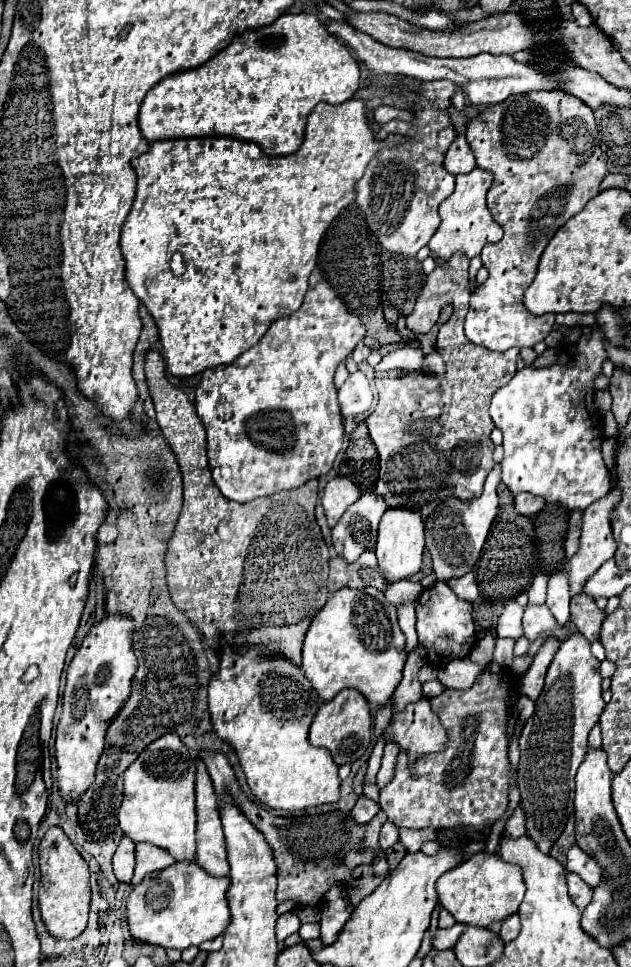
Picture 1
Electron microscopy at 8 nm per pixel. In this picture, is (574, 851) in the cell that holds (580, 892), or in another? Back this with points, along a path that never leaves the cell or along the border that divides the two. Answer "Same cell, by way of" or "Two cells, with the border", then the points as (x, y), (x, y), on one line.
Two cells, with the border (567, 872), (579, 875), (588, 885), (590, 885), (590, 887), (593, 888)

